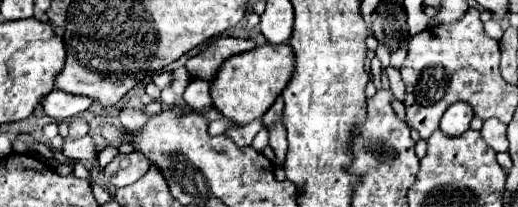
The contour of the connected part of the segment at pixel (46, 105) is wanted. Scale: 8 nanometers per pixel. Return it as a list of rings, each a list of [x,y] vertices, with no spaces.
[[[52,91],[42,99],[42,111],[50,119],[56,119],[58,123],[86,111],[92,105],[92,99],[80,97],[80,95],[70,95],[64,91]]]

